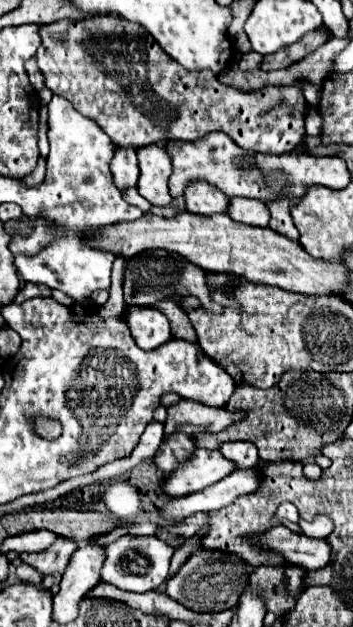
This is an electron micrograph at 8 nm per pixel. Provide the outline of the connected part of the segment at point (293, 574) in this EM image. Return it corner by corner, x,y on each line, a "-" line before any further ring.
297,565
289,567
289,571
287,571
287,579
289,579
289,585
291,585
291,593
295,593
295,597
299,595
299,585
301,585
303,573
305,573
305,569
303,567
297,567

